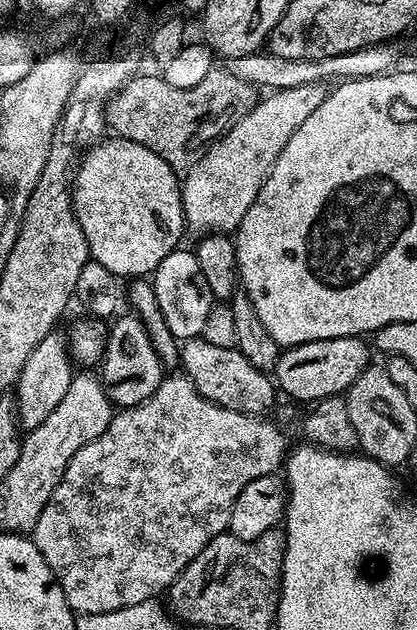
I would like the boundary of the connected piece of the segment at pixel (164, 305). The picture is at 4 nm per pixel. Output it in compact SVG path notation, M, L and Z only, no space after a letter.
M184 249L167 253L167 257L159 261L151 282L155 289L155 299L159 301L159 309L163 313L163 321L167 321L167 329L171 329L173 336L179 341L200 337L203 325L207 322L207 313L211 313L215 300L196 254Z

